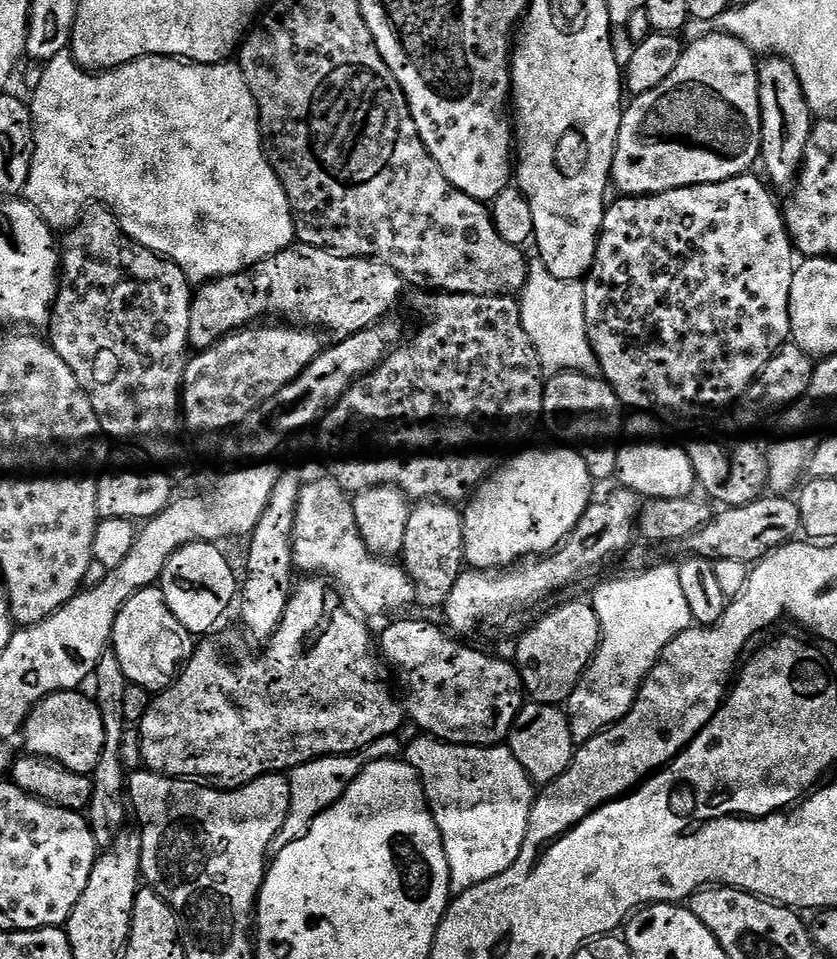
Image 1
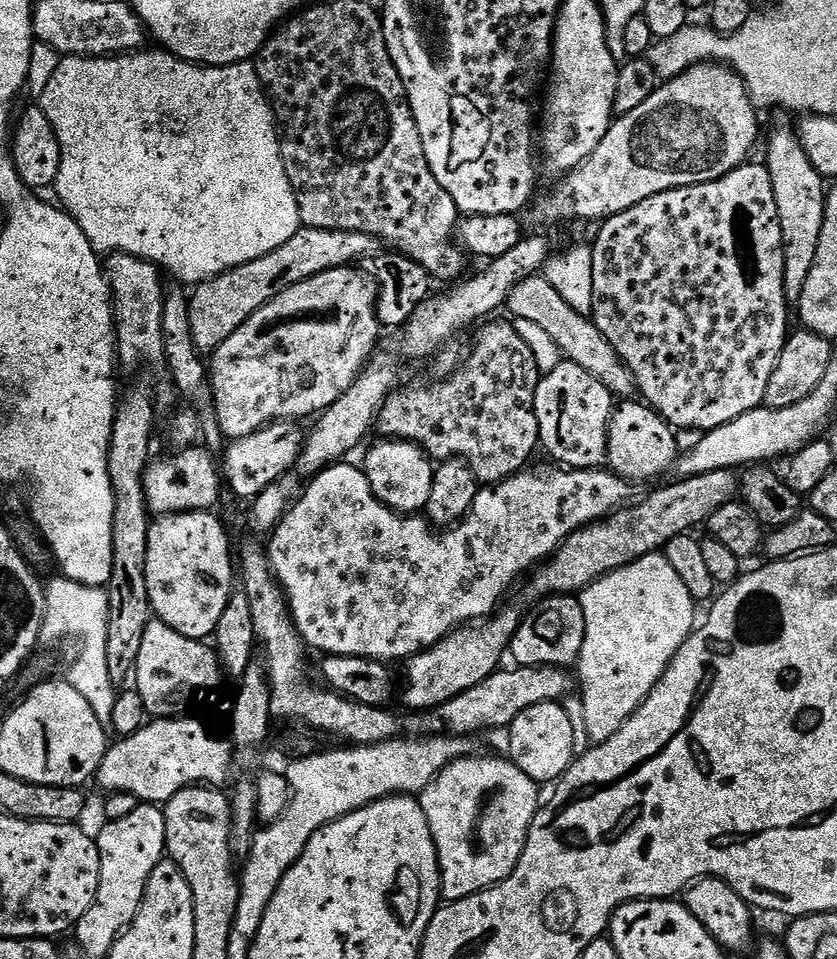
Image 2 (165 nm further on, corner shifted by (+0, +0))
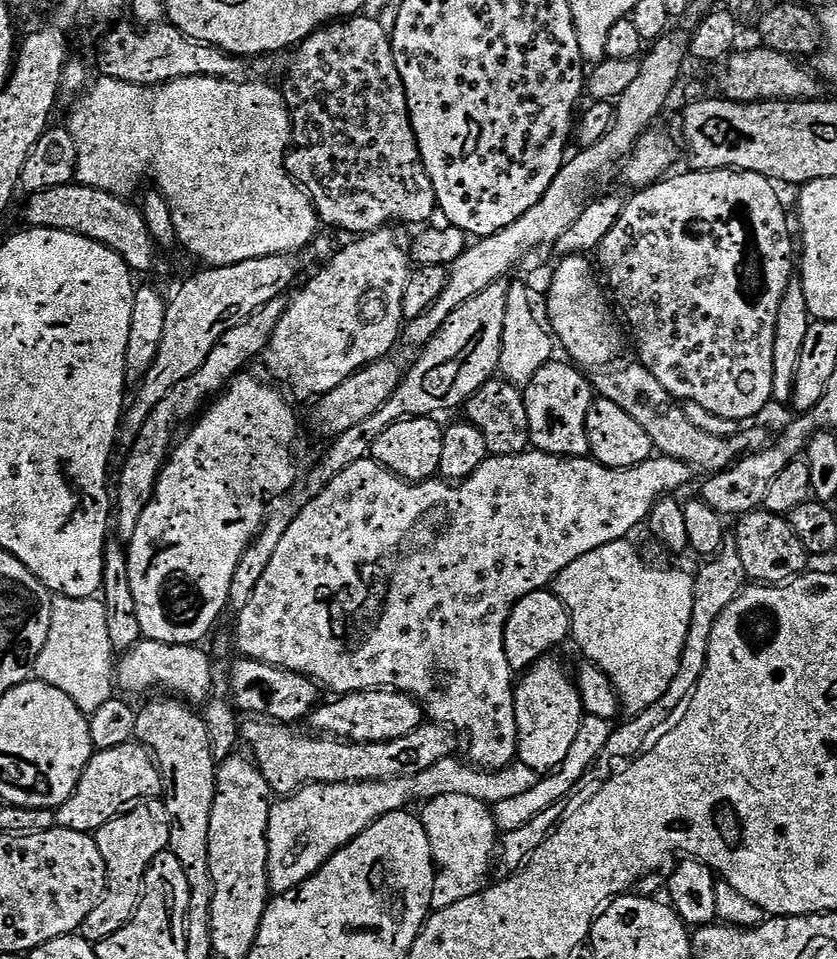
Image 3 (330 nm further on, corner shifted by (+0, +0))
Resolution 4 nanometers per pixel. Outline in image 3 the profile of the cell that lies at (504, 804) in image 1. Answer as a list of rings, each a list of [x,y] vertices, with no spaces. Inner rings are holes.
[[[442,794],[438,798],[427,801],[423,808],[424,812],[421,811],[419,817],[430,838],[432,863],[436,866],[432,907],[436,910],[449,908],[454,906],[454,902],[462,902],[462,898],[470,898],[474,894],[483,892],[489,883],[488,871],[494,868],[494,857],[498,852],[496,818],[489,805],[477,802],[475,798],[466,798],[464,794]]]

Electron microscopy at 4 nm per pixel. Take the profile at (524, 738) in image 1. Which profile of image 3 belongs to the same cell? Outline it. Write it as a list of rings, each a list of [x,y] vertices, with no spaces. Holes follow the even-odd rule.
[[[545,658],[532,665],[527,672],[523,673],[524,680],[515,685],[516,689],[516,725],[518,726],[518,746],[516,755],[519,763],[530,766],[530,770],[547,774],[555,772],[556,767],[566,759],[566,753],[578,734],[578,726],[585,716],[584,703],[580,700],[580,691],[570,679],[570,672],[567,672],[556,658]]]

